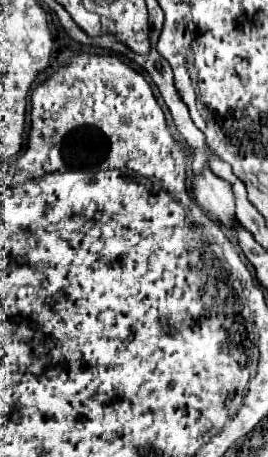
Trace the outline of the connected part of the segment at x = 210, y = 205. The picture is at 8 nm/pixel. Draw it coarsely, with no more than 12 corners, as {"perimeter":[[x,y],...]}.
{"perimeter":[[209,167],[193,175],[193,197],[231,227],[235,201],[227,181]]}

